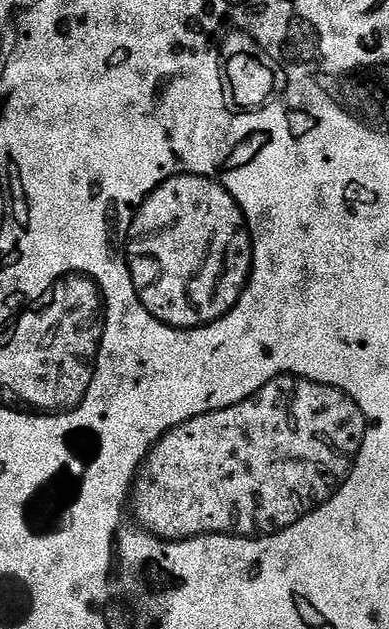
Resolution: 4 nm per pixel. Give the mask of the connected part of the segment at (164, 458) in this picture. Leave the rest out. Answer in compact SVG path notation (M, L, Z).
M277 376L250 400L169 430L135 473L129 508L139 527L162 540L194 536L273 536L330 500L356 467L367 433L365 414L347 393L300 376Z

